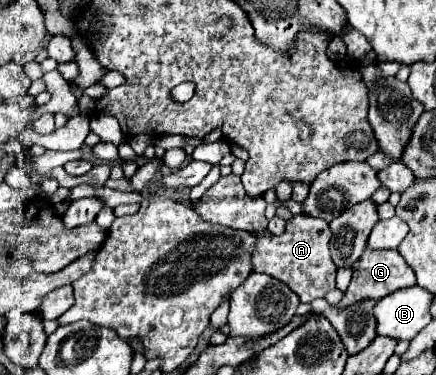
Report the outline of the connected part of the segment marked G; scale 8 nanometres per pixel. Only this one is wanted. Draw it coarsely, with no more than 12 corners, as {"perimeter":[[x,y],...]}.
{"perimeter":[[366,249],[336,307],[412,287],[398,249]]}

